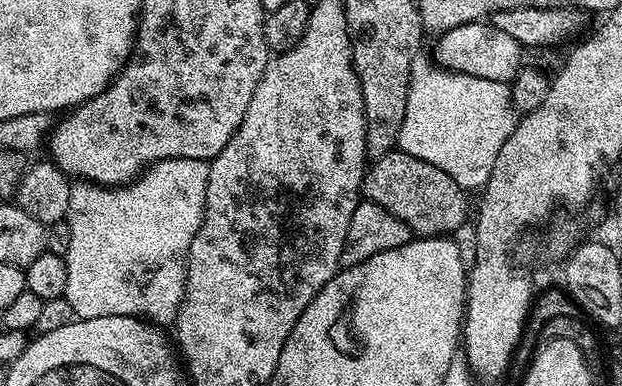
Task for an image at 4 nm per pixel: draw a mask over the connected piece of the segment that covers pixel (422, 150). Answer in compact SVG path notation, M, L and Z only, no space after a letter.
M417 56L411 62L405 120L401 124L398 149L409 156L417 156L417 160L425 160L425 164L433 164L433 168L441 168L441 172L457 180L464 192L478 191L489 180L489 172L493 172L493 164L497 161L497 152L501 152L501 144L509 140L517 121L511 86L497 80L481 80L481 76L445 70L430 57L423 57Z

